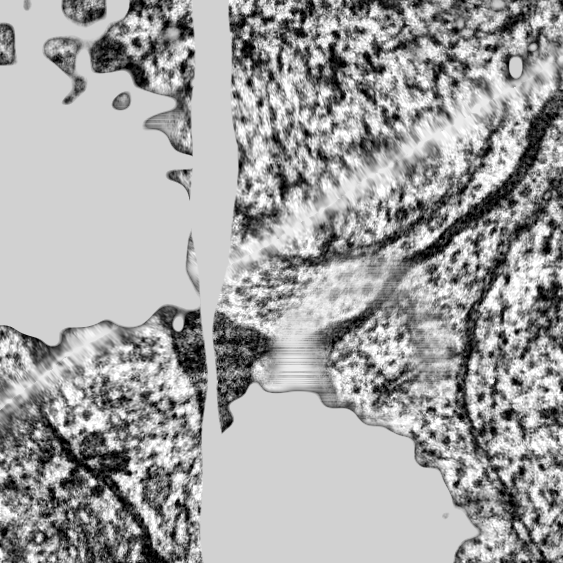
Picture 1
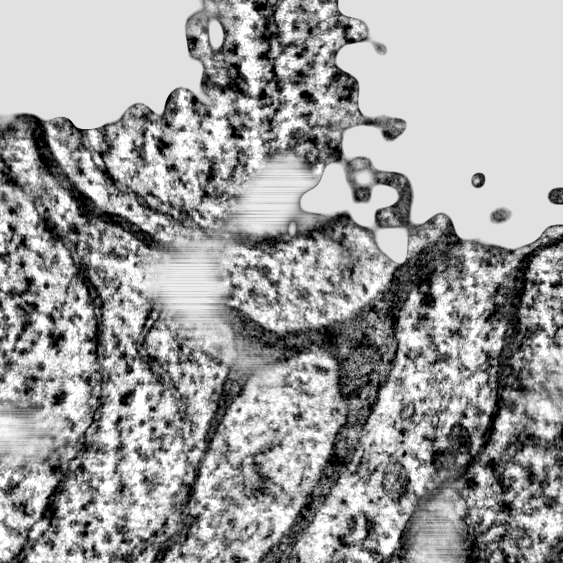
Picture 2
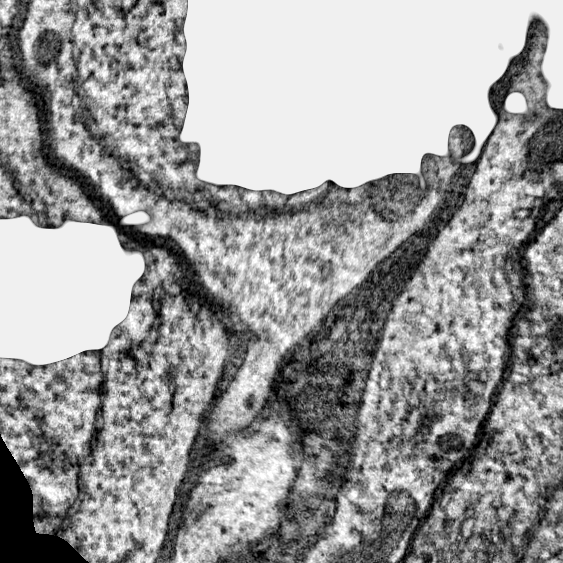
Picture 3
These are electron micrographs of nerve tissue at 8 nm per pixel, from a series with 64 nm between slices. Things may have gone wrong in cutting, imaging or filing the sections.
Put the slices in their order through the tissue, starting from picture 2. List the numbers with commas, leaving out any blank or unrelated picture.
2, 1, 3

